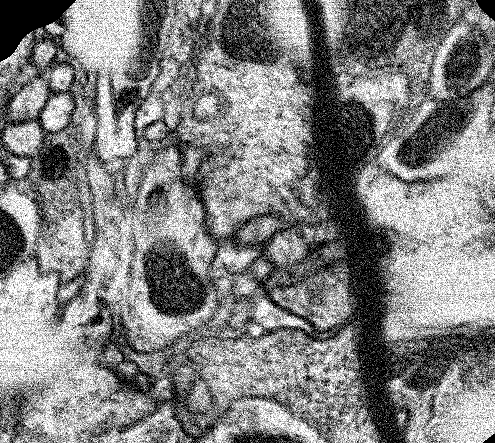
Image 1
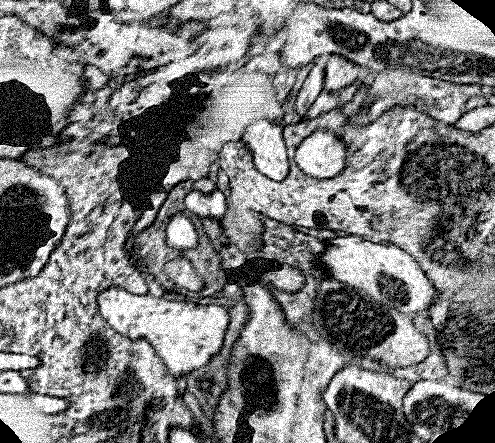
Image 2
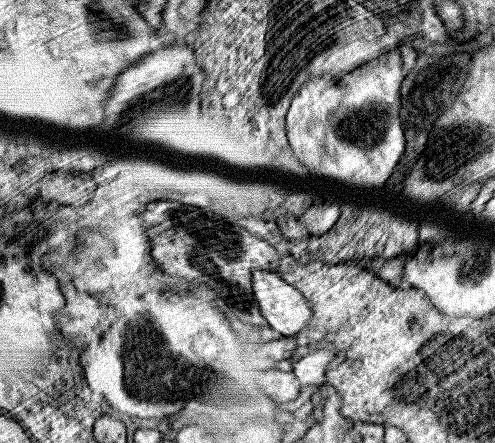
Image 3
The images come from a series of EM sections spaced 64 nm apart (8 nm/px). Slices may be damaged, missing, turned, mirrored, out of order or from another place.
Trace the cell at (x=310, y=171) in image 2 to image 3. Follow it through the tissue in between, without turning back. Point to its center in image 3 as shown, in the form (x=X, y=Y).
(x=309, y=370)

